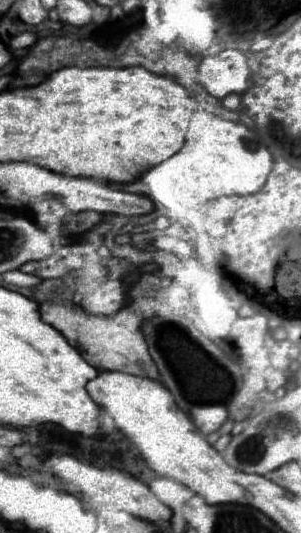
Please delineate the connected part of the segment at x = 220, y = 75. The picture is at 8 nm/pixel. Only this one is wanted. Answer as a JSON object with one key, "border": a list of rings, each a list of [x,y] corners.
{"border":[[[223,50],[215,56],[205,56],[199,64],[199,82],[215,98],[227,94],[243,94],[251,86],[249,60],[241,50]]]}

